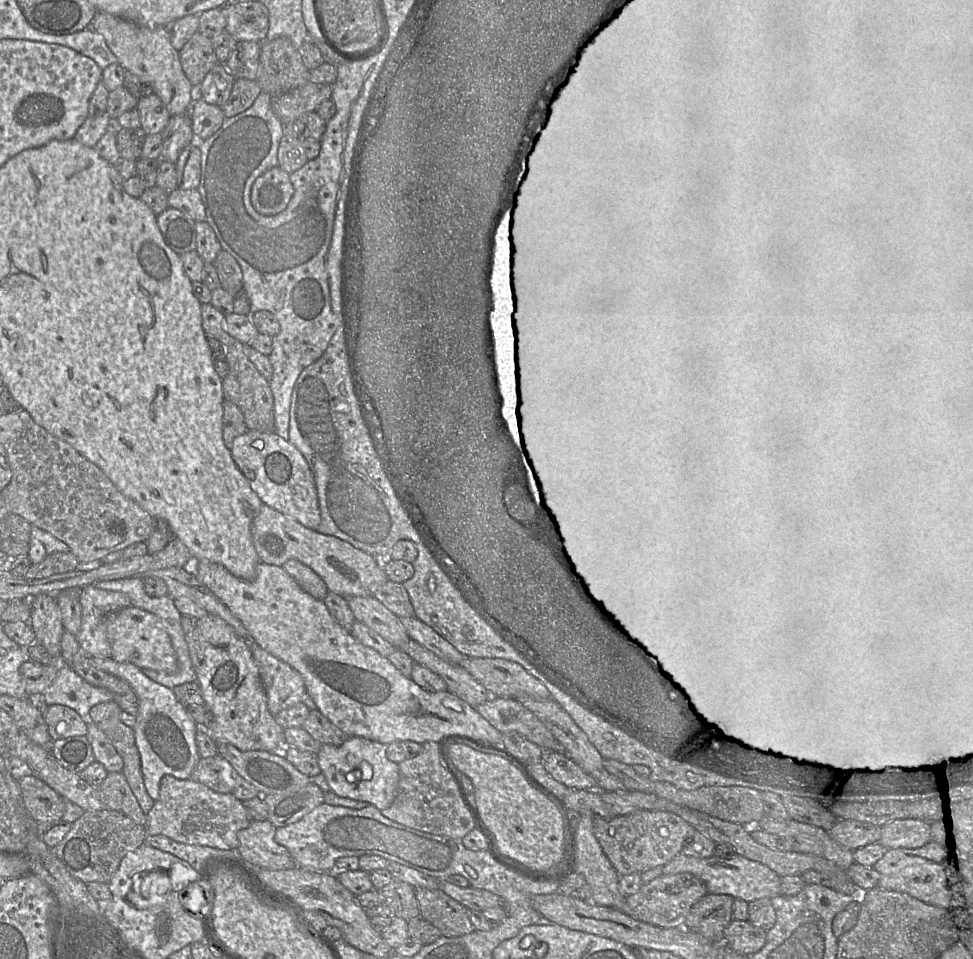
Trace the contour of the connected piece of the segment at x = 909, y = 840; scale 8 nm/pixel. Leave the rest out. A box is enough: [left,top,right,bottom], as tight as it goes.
[878,819,930,849]

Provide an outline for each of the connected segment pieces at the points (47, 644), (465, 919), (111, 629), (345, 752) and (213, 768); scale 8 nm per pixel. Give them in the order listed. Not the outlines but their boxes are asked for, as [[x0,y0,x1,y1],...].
[[29,593,65,660],[414,887,474,937],[105,606,179,674],[318,736,398,810],[190,753,262,801]]

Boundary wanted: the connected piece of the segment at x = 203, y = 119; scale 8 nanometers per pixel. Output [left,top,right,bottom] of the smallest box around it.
[191,99,225,141]

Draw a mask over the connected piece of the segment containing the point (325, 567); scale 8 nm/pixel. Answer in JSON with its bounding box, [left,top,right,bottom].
[251,503,388,598]

